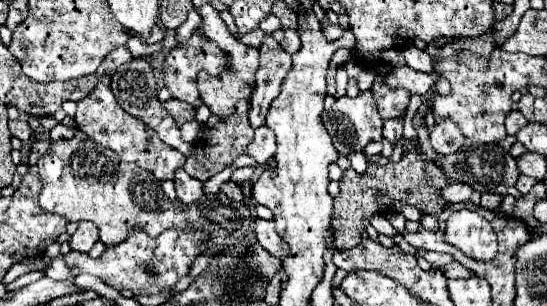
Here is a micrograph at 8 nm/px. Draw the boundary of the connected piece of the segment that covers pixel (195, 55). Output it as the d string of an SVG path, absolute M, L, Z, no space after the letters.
M194 30L192 36L170 50L170 54L164 58L164 66L162 66L162 78L164 78L164 88L172 94L172 98L178 98L178 100L184 100L188 104L192 104L194 108L198 108L202 104L202 98L200 98L200 92L196 88L196 80L198 80L198 74L202 70L206 70L210 76L220 76L224 70L228 70L232 64L232 58L220 50L212 40L204 38L204 34L200 30Z

